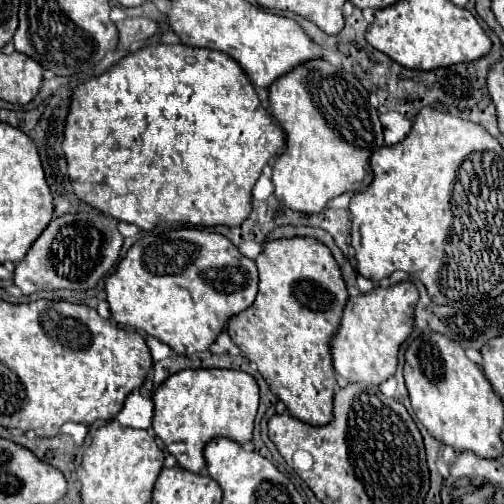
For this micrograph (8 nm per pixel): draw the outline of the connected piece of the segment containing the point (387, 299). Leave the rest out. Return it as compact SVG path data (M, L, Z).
M400 281L390 287L376 287L372 293L350 297L342 315L342 325L332 341L336 373L352 383L368 385L380 385L394 377L400 345L414 331L416 303L418 289L410 281Z

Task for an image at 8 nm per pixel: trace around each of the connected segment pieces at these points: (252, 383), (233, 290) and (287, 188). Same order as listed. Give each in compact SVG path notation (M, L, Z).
M186 369L168 377L152 395L154 433L178 459L178 465L202 473L206 467L204 447L216 437L232 439L240 445L252 441L254 419L260 405L260 389L252 375L232 369Z
M176 229L176 231L164 231L164 233L148 233L146 237L142 237L140 241L136 241L136 243L128 249L126 257L118 263L116 271L106 279L106 295L108 295L106 301L108 301L108 305L110 305L110 313L112 313L112 319L114 319L114 321L120 323L120 325L124 325L124 327L134 327L136 331L142 329L144 333L160 339L162 343L166 343L168 347L172 347L174 353L184 355L184 357L190 357L190 355L194 355L194 353L206 353L206 351L210 351L210 345L212 345L212 343L216 341L216 337L224 331L228 319L234 317L236 313L248 309L248 307L254 303L256 293L258 293L258 267L256 267L256 263L254 263L252 259L244 257L244 255L240 253L240 249L238 249L228 237L224 237L224 235L220 235L220 233L200 231L200 229Z
M316 59L280 77L268 93L272 117L286 131L286 153L272 167L278 201L300 213L322 213L334 197L364 191L372 183L368 161L384 145L384 129L368 101L368 91L354 73Z

